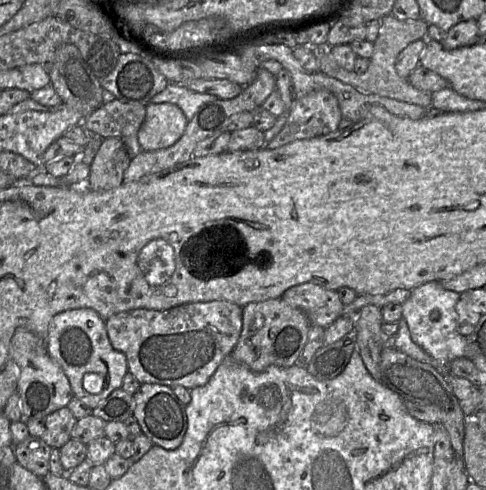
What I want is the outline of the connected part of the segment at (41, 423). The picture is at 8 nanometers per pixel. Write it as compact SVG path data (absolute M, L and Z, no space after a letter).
M67 406L46 416L25 421L31 436L42 439L52 448L60 448L71 439L71 431L78 419Z

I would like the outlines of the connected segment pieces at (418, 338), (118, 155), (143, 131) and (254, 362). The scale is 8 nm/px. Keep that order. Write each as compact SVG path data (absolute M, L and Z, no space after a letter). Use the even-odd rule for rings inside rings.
M427 282L411 290L409 298L401 304L402 318L405 320L411 339L431 356L434 367L441 371L445 377L449 371L447 366L456 358L469 356L467 339L457 331L456 303L460 294L443 288L440 282ZM437 310L440 318L436 321L430 319L430 313Z
M121 138L104 139L90 165L86 187L93 191L108 191L121 186L131 159Z
M171 103L146 105L146 117L137 133L143 151L155 151L174 145L188 124L183 111Z
M281 297L251 302L242 308L241 334L229 357L255 373L263 372L270 366L294 366L304 349L311 327L304 312L292 307Z

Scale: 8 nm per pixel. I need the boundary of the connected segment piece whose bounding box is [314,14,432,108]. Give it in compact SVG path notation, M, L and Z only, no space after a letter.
M392 14L384 16L381 22L382 25L379 29L378 37L373 42L373 54L369 59L368 68L364 73L356 74L353 71L348 71L340 67L330 54L329 47L331 46L329 45L328 47L314 47L319 71L362 92L415 104L423 108L430 108L432 93L416 89L407 79L401 78L395 69L397 57L404 48L414 41L427 39L429 25L422 18L402 21L395 18Z

